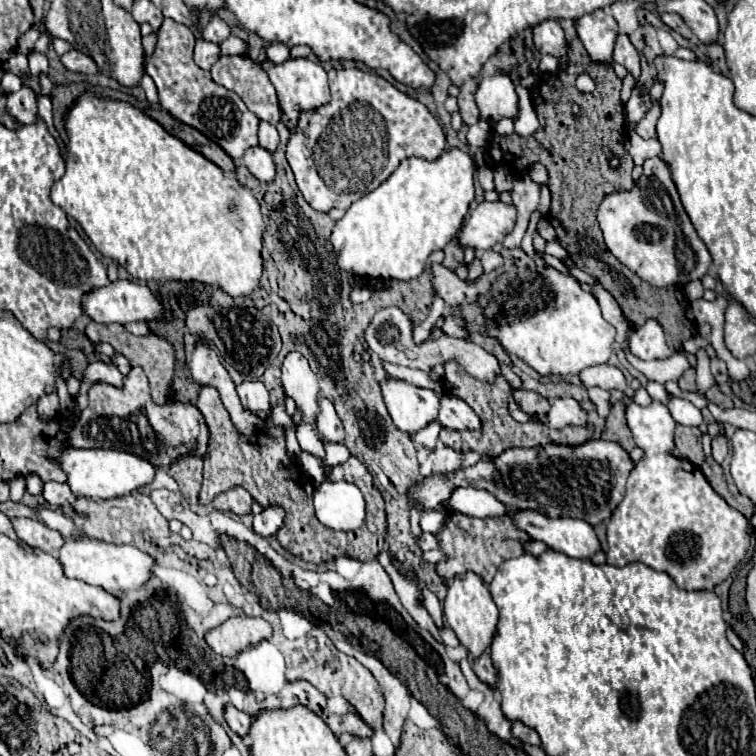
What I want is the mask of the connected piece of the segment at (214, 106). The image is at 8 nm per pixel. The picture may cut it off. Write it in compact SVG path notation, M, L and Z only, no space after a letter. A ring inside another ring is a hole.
M164 18L156 34L158 34L158 42L152 56L146 62L146 74L158 86L162 108L168 110L178 122L196 128L206 138L216 142L232 160L242 158L248 148L258 146L260 120L246 108L246 104L236 92L216 84L210 78L210 72L196 66L192 58L192 50L196 42L192 30L176 20Z

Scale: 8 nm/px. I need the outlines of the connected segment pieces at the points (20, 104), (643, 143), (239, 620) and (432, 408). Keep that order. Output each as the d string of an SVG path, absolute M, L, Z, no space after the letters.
M22 86L22 90L8 94L8 112L22 124L34 124L38 122L38 110L36 110L36 96L30 88Z
M628 134L624 140L624 148L628 150L628 154L634 158L636 166L642 166L644 160L660 156L662 154L662 146L658 142L658 138L650 138L644 140L638 134Z
M236 616L206 634L208 646L220 656L236 656L244 648L272 638L272 628L262 618Z
M388 378L382 384L382 396L394 426L406 434L416 434L438 416L440 394L424 388L410 386L404 380Z

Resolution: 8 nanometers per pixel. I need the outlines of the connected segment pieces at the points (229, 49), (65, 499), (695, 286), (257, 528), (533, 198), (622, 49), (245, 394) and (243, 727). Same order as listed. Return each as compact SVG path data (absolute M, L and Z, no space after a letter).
M230 36L228 40L224 40L222 44L220 44L220 50L222 50L222 54L236 54L236 56L242 56L242 54L246 54L248 52L248 44L242 40L242 38L236 38L236 36Z
M44 482L42 496L54 508L60 508L60 506L64 506L64 504L68 504L68 502L74 500L74 494L70 492L70 488L68 488L66 482L64 484L60 484L60 482Z
M692 280L692 282L684 284L684 294L686 294L688 300L698 300L698 298L702 298L702 294L704 294L702 282L700 282L700 280Z
M278 506L264 508L262 514L254 514L254 532L260 536L274 536L282 526L284 512Z
M522 176L522 178L514 178L514 186L510 190L512 194L512 202L518 210L518 220L516 220L516 226L514 230L510 232L510 236L504 240L502 246L506 248L518 248L520 242L522 242L522 236L526 232L526 226L528 226L528 218L530 214L538 208L538 202L540 202L540 184L534 182L530 176Z
M618 34L614 46L614 62L624 64L628 68L628 72L634 76L634 82L638 84L638 78L642 74L640 68L640 54L638 50L632 46L630 38L626 34Z
M242 382L238 386L238 396L242 404L252 410L252 412L268 412L270 410L270 400L268 400L268 390L262 382Z
M226 706L224 718L226 718L228 726L230 726L238 736L246 736L246 734L248 734L250 724L252 724L252 716L248 716L246 712L236 710L234 706Z

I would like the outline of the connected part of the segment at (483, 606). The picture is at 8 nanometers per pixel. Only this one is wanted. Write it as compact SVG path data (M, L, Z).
M474 572L456 576L450 586L444 600L444 618L448 626L458 636L460 644L470 652L472 658L480 658L484 650L490 648L494 636L496 636L496 624L498 624L498 608L490 596L488 586L482 582L480 576L474 576Z

